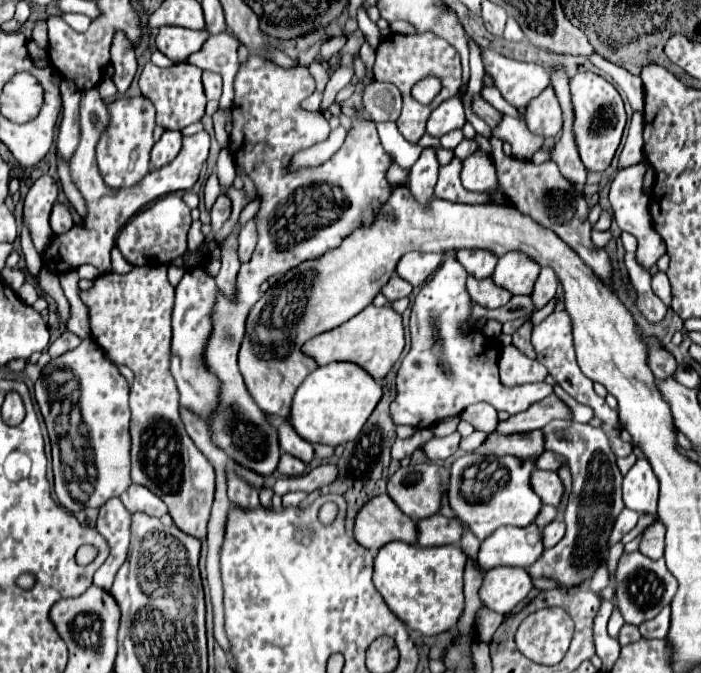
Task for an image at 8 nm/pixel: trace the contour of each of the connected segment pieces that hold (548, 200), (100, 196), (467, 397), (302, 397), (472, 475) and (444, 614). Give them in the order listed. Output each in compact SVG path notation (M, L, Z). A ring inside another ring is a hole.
M491 137L489 143L491 143L493 163L495 163L495 169L497 169L497 183L499 183L499 189L503 189L503 193L507 195L507 201L515 209L519 209L521 213L531 215L533 221L537 221L539 225L551 229L561 241L565 241L581 257L581 261L599 279L609 283L609 277L611 277L609 257L607 257L605 249L597 251L597 247L591 243L591 223L587 219L589 199L585 197L581 187L571 183L569 179L565 179L563 173L559 171L559 167L553 161L545 161L541 165L535 165L531 161L521 161L517 157L507 157L501 151L499 139L495 139L495 137Z
M89 89L87 93L81 95L79 123L81 123L81 137L79 137L77 151L69 159L69 167L71 167L71 179L73 179L73 183L77 185L77 189L81 191L81 195L85 199L87 215L83 217L81 223L73 225L67 233L53 235L51 245L45 249L45 263L47 263L49 271L53 271L57 275L63 275L63 273L67 273L71 269L77 269L77 267L85 265L85 263L95 263L99 273L111 271L109 251L111 251L111 247L115 243L117 231L129 221L129 217L133 217L147 203L151 203L151 201L155 201L155 199L159 199L163 195L175 193L175 191L191 189L197 183L199 171L201 171L201 167L203 167L203 163L207 159L207 153L209 153L209 135L207 135L207 131L201 131L197 135L185 137L183 139L183 149L179 151L179 155L171 163L163 165L161 169L149 171L139 181L139 185L115 189L115 187L109 187L103 181L103 177L101 177L101 173L97 169L97 161L95 161L95 145L97 145L101 133L107 129L107 123L109 123L109 107L101 99L97 89ZM91 113L97 113L97 117L99 117L97 125L93 125L89 121Z
M447 257L433 279L423 285L423 289L415 297L409 325L411 349L401 361L397 373L397 397L390 405L390 415L395 425L425 429L443 417L461 413L467 405L477 401L487 401L497 411L515 415L553 393L553 387L545 381L515 387L507 387L501 383L497 371L501 345L497 343L497 339L489 339L481 333L485 319L481 319L469 333L459 331L459 325L469 315L471 303L465 279L467 271L463 269L463 265L459 265L455 257Z
M335 361L317 367L297 389L291 403L291 425L309 443L341 445L353 441L381 401L383 389L363 367L351 361Z
M465 453L451 465L449 505L481 541L501 525L531 525L543 507L537 493L531 489L533 469L535 463L531 459L511 455L479 457L475 453Z
M403 541L383 545L375 557L373 583L387 607L409 625L427 637L453 629L463 613L463 573L467 555L453 545L419 547Z

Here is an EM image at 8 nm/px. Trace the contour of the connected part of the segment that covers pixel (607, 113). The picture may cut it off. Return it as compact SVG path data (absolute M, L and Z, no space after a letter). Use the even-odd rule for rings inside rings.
M585 71L571 79L571 99L575 105L575 141L581 161L589 171L605 171L611 165L625 127L625 109L621 95L601 75Z

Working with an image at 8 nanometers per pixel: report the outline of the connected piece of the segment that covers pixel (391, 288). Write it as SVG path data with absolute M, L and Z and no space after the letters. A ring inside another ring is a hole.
M393 275L391 279L389 279L389 283L383 287L383 295L387 297L387 303L391 305L393 301L397 301L397 299L403 299L403 297L409 297L411 295L411 291L413 291L413 287L405 281L405 279L399 279L397 275Z

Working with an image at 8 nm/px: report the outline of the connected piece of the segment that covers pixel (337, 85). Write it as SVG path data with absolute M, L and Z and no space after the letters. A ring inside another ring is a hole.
M343 65L343 67L339 67L339 69L331 75L331 79L329 79L327 87L325 87L325 93L323 93L321 111L325 111L325 109L335 101L337 91L341 91L353 77L355 77L355 65Z

